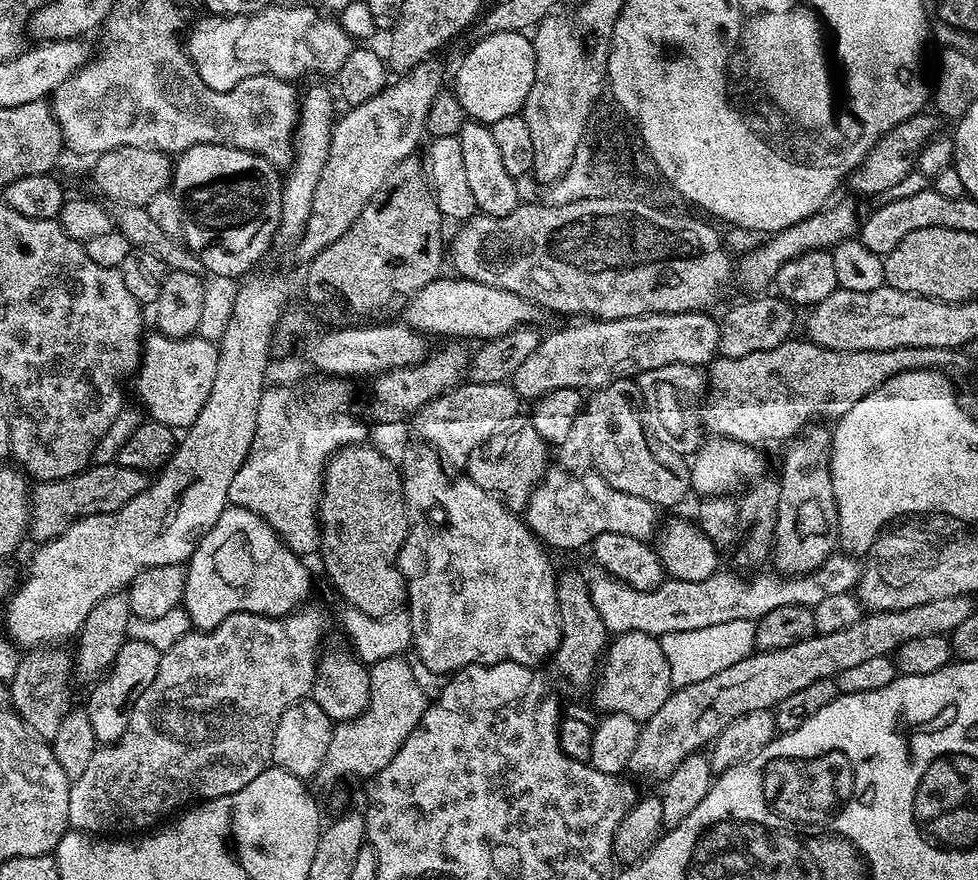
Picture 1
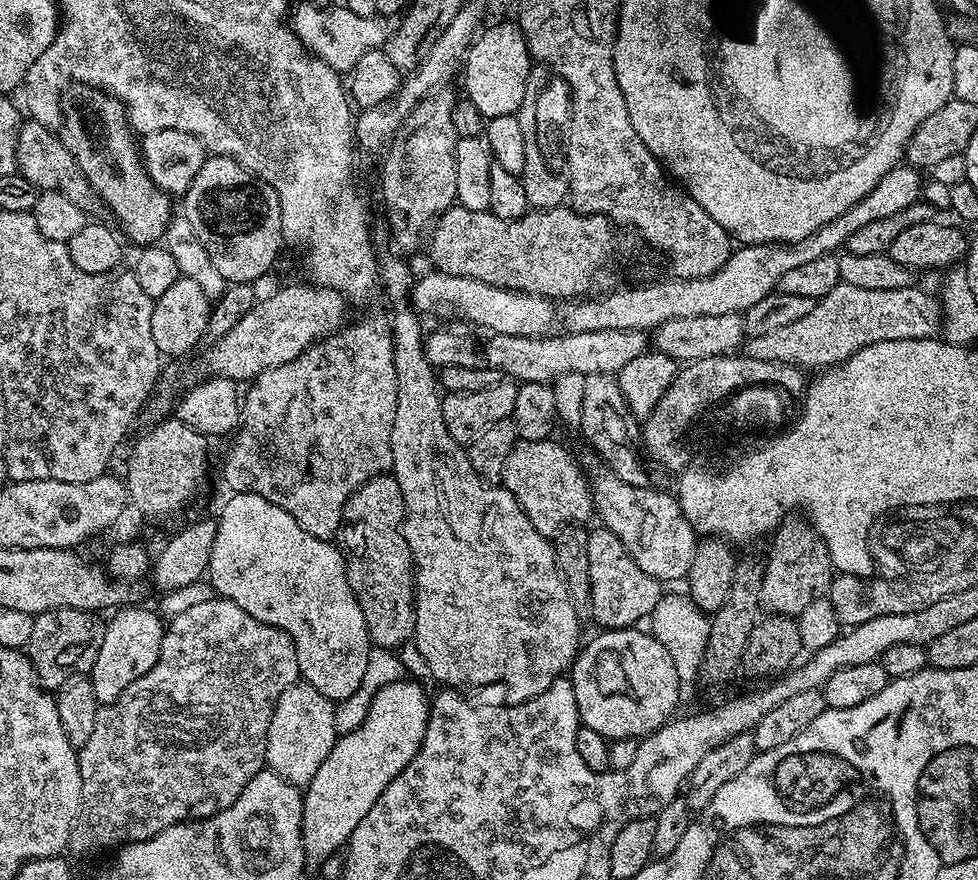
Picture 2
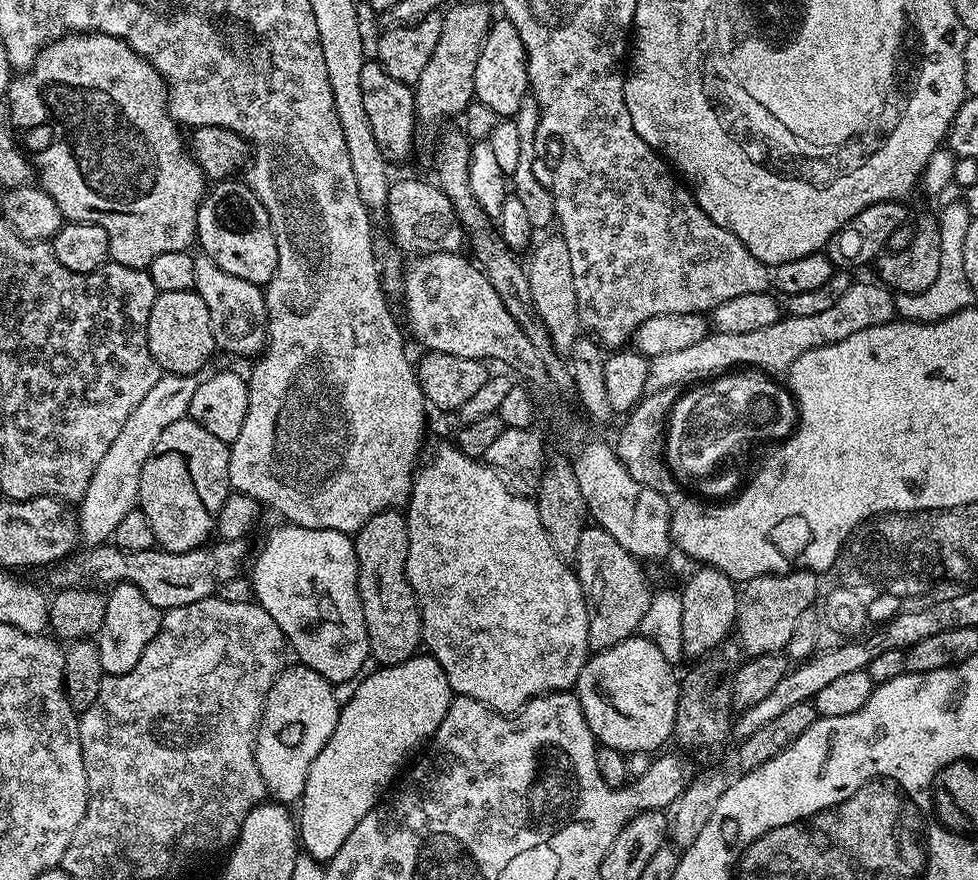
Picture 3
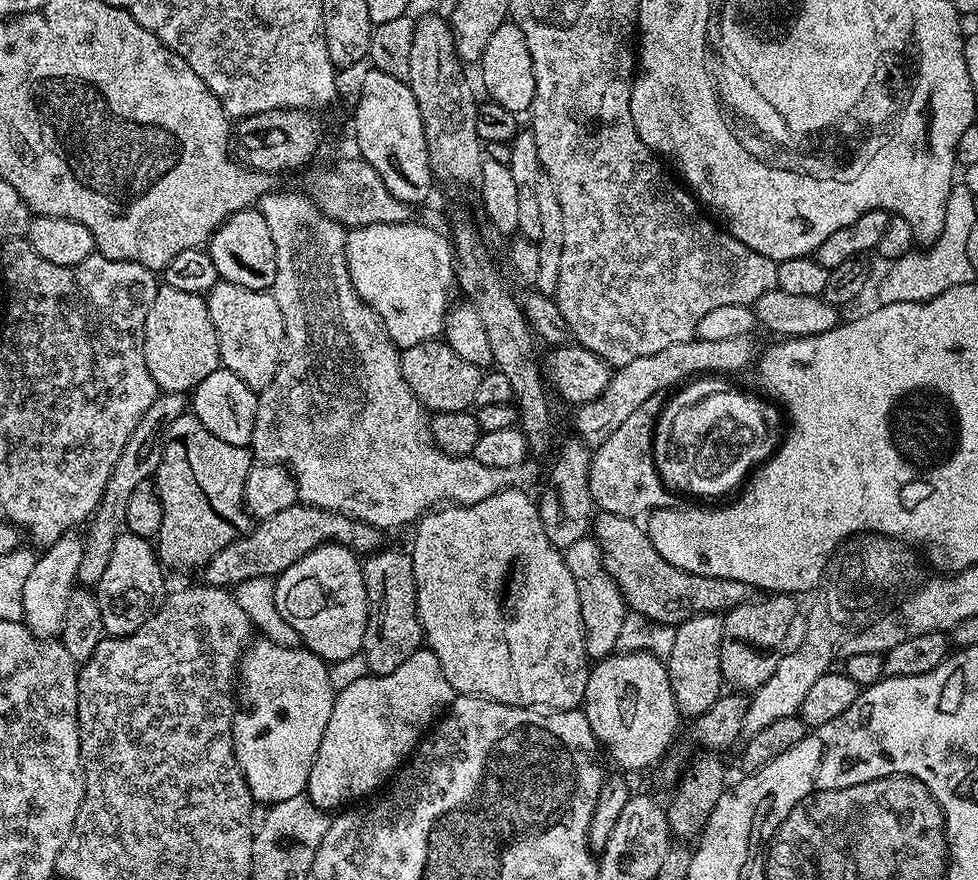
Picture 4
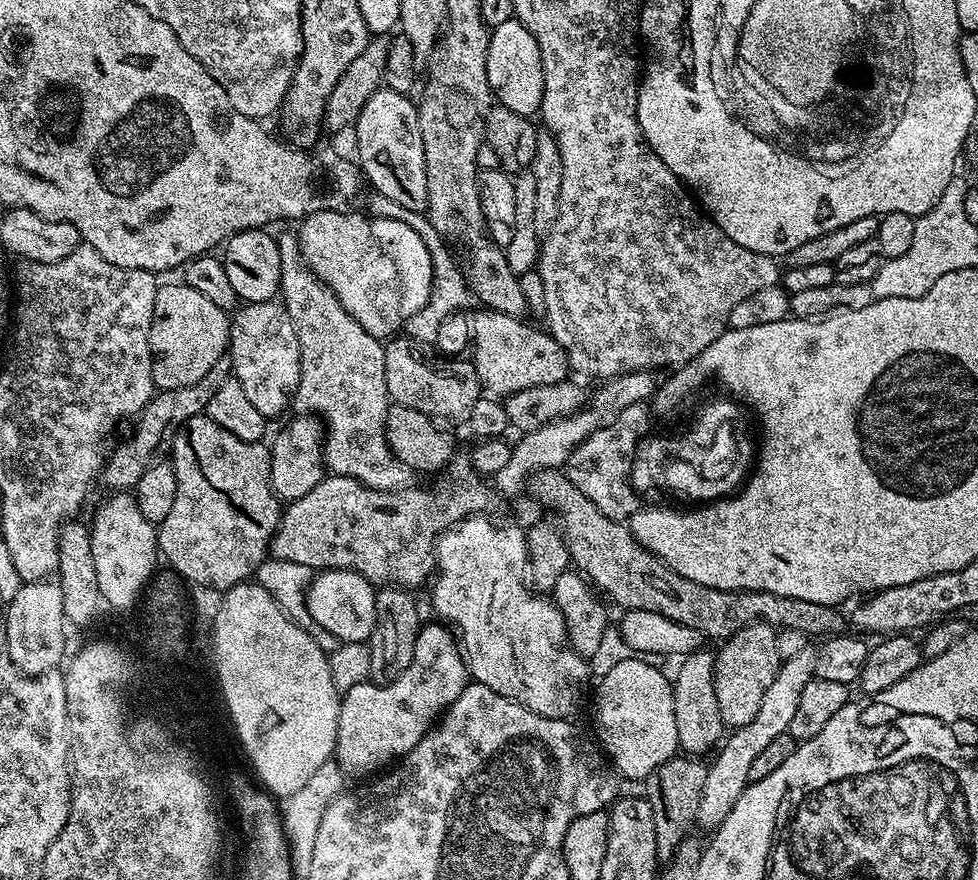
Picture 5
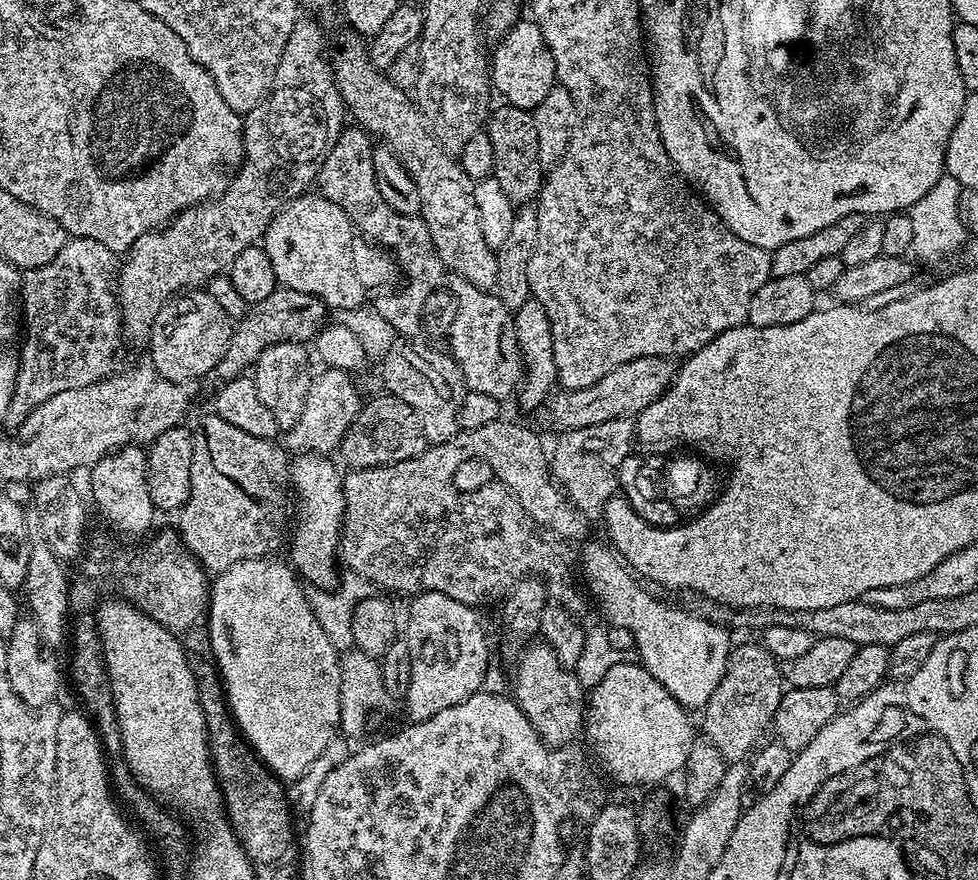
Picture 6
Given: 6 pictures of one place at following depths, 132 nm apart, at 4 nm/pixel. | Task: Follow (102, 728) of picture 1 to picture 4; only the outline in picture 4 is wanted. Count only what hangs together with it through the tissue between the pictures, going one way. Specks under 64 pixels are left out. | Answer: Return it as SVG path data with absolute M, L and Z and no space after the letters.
M121 531L114 542L114 554L102 578L94 585L94 595L101 611L102 626L109 637L129 636L142 626L164 604L165 569L156 555L153 541L138 538L133 532Z

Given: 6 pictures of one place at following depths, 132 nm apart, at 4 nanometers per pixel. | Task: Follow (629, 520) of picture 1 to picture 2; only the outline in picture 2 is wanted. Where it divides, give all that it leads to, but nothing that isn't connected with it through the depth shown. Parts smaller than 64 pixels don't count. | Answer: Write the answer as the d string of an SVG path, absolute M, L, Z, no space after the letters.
M517 439L510 458L506 458L502 477L502 487L524 507L530 522L534 522L534 530L549 538L556 537L563 528L587 525L594 516L592 490L585 473L583 476L575 458L554 441Z

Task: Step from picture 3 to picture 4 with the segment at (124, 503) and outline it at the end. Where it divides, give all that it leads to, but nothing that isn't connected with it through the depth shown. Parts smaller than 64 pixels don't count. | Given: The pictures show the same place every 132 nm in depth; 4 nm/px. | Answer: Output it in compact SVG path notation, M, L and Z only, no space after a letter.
M76 534L62 537L58 542L47 545L43 554L37 555L34 568L27 575L26 586L22 593L23 623L35 636L41 638L59 637L66 616L67 602L73 589L77 587L78 562L84 557L83 539Z

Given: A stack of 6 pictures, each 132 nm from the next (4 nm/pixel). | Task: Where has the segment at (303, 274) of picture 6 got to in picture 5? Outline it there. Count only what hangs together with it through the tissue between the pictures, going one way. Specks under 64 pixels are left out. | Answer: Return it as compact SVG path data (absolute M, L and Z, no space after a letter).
M356 210L347 212L315 212L299 221L300 254L305 264L318 279L342 302L342 306L375 340L381 342L395 337L407 320L426 306L432 289L432 263L426 242L406 222L397 220L367 220Z

